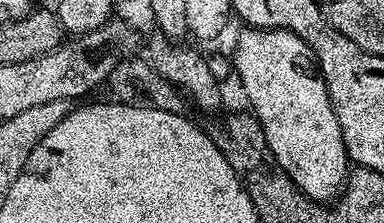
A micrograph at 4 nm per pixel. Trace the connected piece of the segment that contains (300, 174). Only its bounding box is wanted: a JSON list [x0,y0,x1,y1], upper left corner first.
[234,27,348,202]

